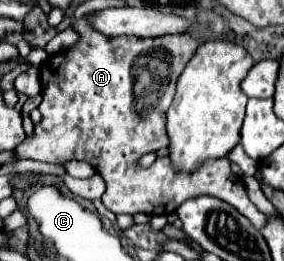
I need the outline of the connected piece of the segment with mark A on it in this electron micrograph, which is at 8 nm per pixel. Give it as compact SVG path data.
M78 19L74 25L78 33L78 41L64 51L50 55L40 65L40 83L42 83L42 103L38 105L42 113L42 121L34 127L34 135L26 137L24 143L16 147L20 159L38 159L48 163L66 163L70 159L88 161L106 181L108 194L102 196L102 202L112 213L144 213L144 215L170 215L182 205L186 199L194 199L196 195L212 195L228 205L236 207L256 229L262 229L268 223L268 217L258 211L258 207L250 201L244 181L230 171L228 159L210 159L202 171L194 171L194 175L174 175L170 171L168 159L158 159L148 169L138 169L134 163L140 155L156 151L156 147L166 147L166 129L164 117L172 103L176 79L182 69L190 61L190 57L198 49L198 41L188 35L164 35L156 39L144 37L106 37L92 29L86 19Z

